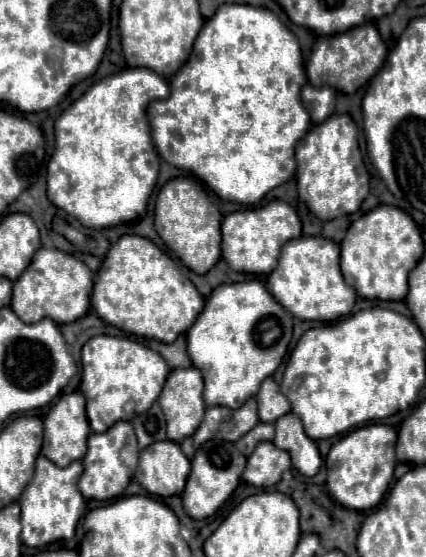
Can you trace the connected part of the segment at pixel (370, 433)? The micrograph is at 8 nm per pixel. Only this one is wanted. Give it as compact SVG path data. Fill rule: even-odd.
M367 424L345 434L337 444L333 444L325 466L327 466L327 490L333 500L353 510L371 510L375 508L391 480L395 470L395 442L397 430L385 424Z

